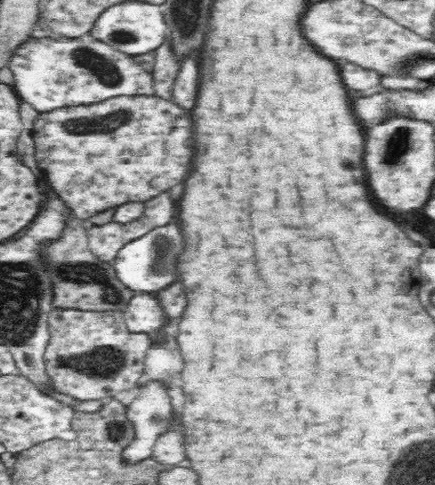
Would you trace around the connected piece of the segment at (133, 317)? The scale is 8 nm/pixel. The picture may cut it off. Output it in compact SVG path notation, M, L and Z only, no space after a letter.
M135 295L123 309L125 323L131 333L150 333L163 327L167 317L157 299L151 295Z

